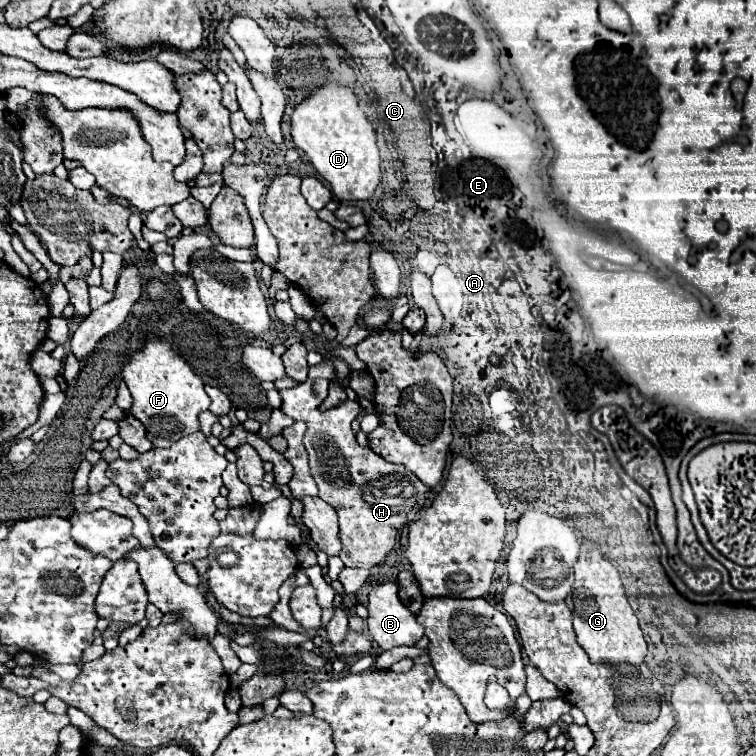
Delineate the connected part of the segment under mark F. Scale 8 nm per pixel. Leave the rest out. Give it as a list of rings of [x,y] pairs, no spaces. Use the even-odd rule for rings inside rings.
[[[152,336],[124,368],[124,382],[134,398],[130,412],[144,424],[146,436],[154,448],[166,448],[180,436],[200,430],[198,416],[208,410],[210,398],[204,390],[202,378],[192,372],[170,344]]]

